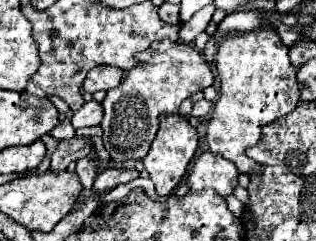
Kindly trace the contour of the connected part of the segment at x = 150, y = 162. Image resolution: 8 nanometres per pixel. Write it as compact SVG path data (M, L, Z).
M170 113L170 115L162 115L160 117L160 129L156 139L150 145L150 153L142 159L150 179L156 185L156 193L158 195L168 195L182 179L182 175L186 173L188 163L192 161L194 153L198 147L198 135L196 129L178 113Z

